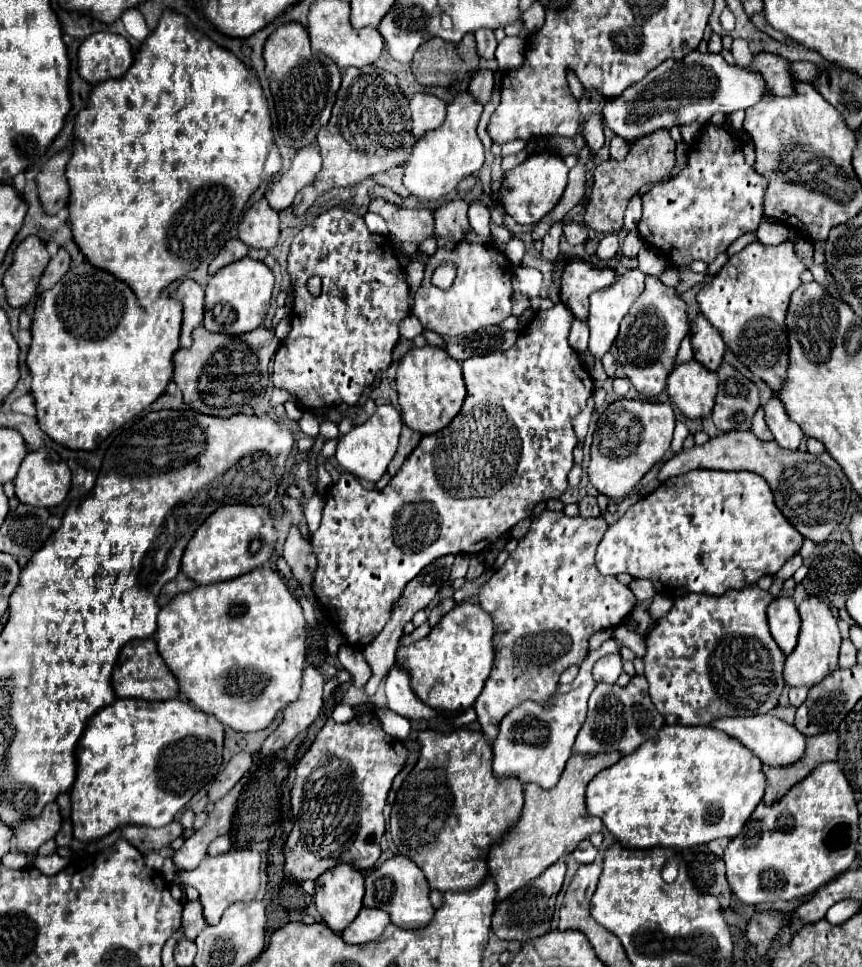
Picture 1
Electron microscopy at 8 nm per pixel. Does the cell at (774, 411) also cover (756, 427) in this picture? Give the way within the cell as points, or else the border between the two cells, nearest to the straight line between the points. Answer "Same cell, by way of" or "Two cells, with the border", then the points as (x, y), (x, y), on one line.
Two cells, with the border (763, 408), (767, 425), (769, 426), (771, 433), (773, 434), (774, 440)

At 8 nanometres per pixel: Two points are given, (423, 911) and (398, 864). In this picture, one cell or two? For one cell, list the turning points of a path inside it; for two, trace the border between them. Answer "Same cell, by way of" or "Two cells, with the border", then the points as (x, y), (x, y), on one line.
Same cell, by way of (416, 916)

